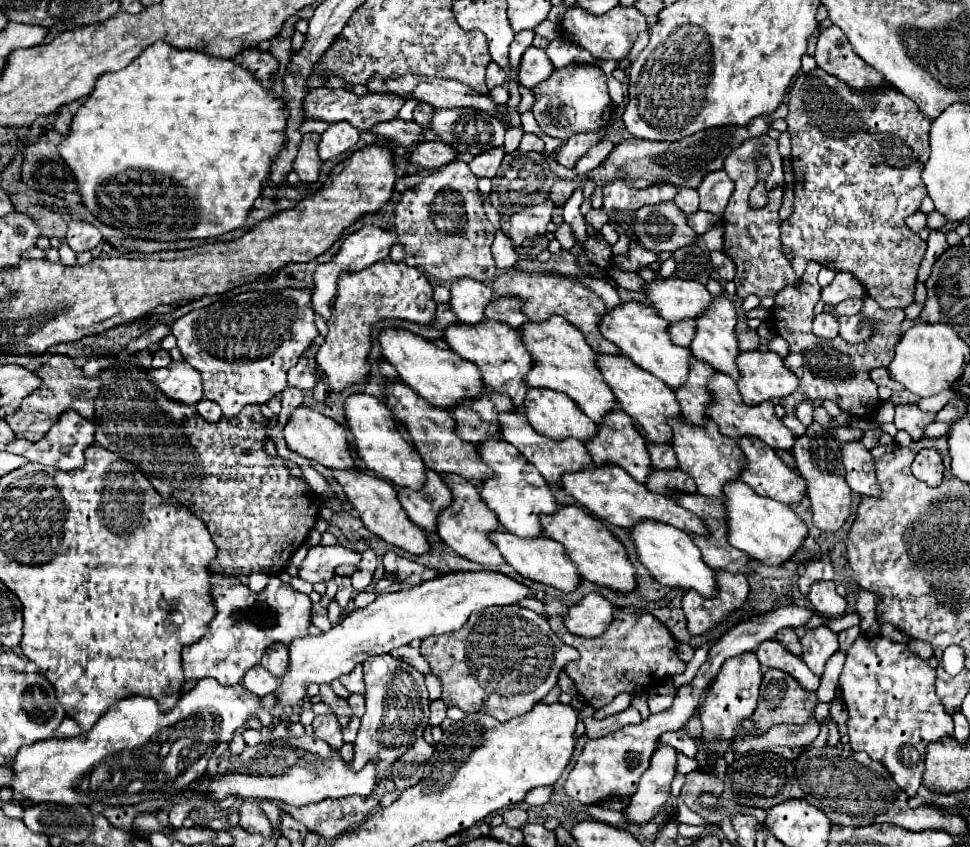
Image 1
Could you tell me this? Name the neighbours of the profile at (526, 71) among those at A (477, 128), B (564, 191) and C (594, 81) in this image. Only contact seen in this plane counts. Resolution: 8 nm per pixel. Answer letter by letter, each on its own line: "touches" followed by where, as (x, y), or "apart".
A: apart
B: apart
C: touches (544, 79)

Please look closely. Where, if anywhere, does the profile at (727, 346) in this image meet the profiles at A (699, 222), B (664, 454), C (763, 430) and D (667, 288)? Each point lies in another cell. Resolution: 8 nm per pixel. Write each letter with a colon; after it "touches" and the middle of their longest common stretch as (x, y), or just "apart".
A: apart
B: apart
C: touches (726, 374)
D: touches (707, 310)

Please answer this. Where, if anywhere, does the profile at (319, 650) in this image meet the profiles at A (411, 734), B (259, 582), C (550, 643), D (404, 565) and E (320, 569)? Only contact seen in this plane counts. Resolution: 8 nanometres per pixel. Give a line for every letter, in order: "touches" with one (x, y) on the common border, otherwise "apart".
A: touches (374, 656)
B: apart
C: touches (467, 620)
D: touches (424, 581)
E: apart

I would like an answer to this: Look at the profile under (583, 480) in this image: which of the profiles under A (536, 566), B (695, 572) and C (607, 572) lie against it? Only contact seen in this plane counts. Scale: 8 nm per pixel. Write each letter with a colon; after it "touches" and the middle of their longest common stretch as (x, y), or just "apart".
A: apart
B: touches (661, 523)
C: touches (596, 517)

